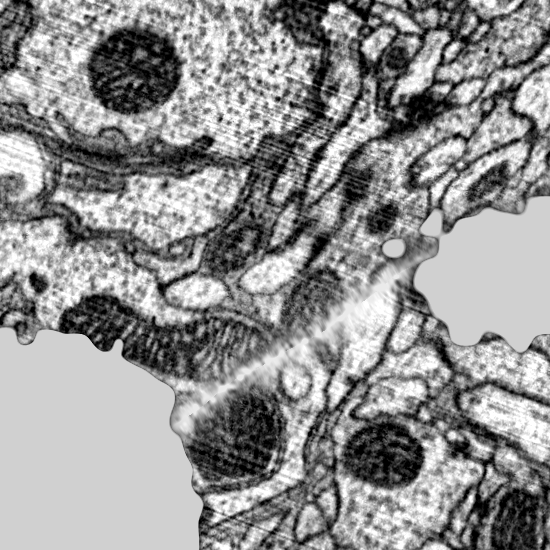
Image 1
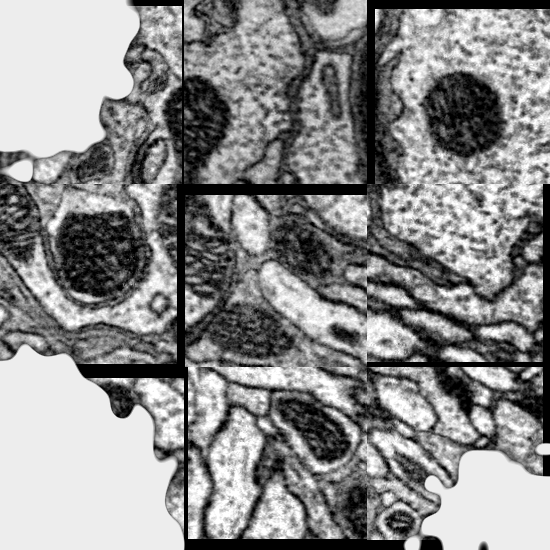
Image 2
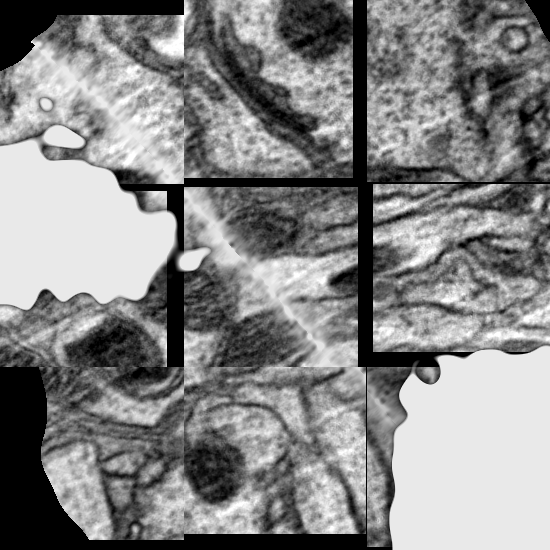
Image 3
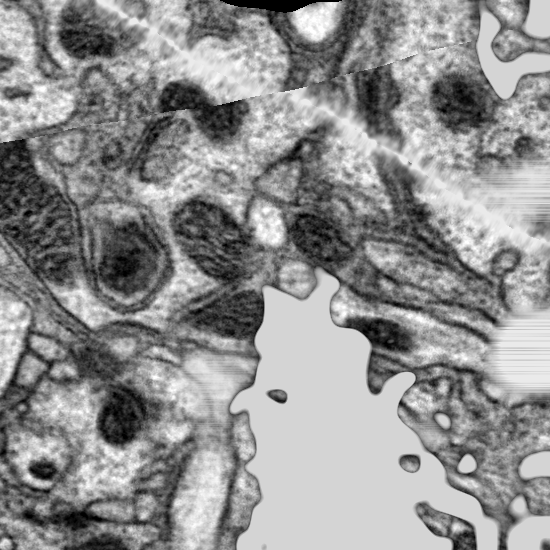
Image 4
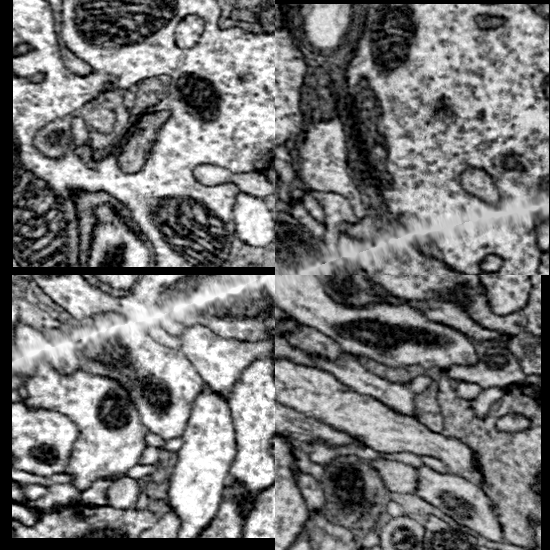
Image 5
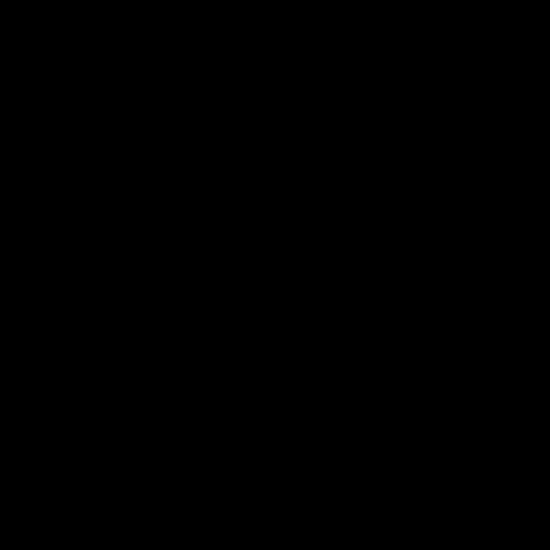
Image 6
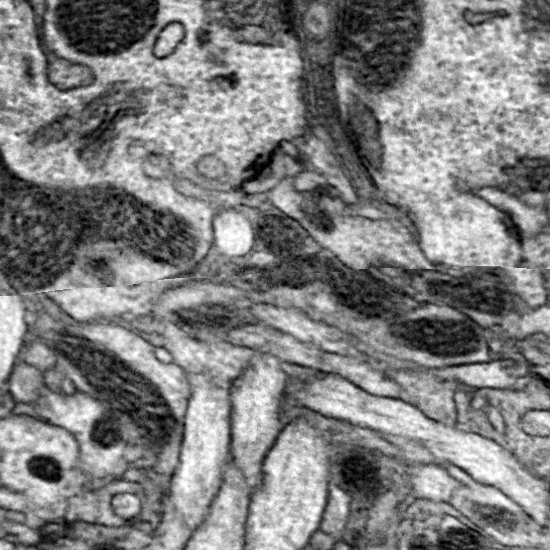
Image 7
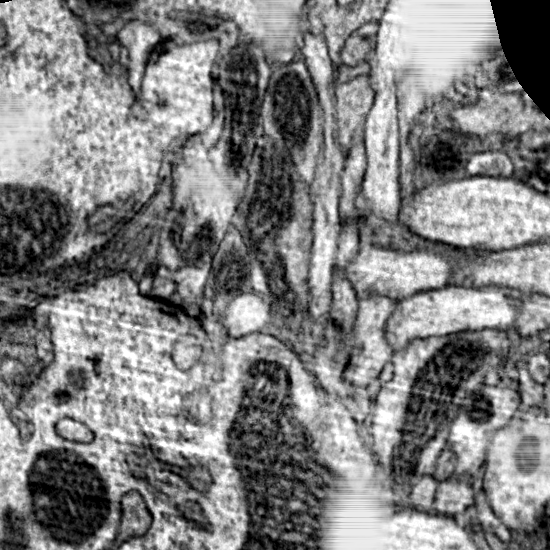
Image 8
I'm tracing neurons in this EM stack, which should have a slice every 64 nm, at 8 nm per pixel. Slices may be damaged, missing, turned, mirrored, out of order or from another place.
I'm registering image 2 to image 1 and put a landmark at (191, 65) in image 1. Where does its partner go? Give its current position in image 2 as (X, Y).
(480, 169)

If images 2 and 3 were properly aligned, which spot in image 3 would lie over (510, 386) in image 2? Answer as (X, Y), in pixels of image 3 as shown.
(545, 224)

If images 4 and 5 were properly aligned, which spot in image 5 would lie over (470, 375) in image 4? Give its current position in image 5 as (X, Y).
(447, 373)

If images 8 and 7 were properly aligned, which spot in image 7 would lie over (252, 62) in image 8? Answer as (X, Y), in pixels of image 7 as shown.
(499, 311)

